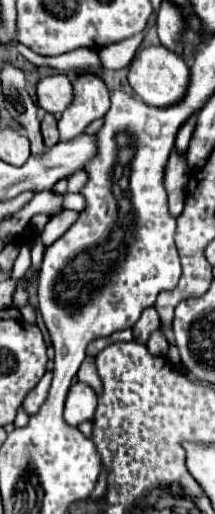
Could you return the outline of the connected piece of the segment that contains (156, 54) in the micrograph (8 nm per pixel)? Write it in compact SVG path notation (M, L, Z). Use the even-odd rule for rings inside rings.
M148 46L132 62L132 68L130 68L130 74L128 74L128 82L130 82L132 90L148 106L168 108L172 104L178 104L180 100L184 100L184 96L188 92L188 84L190 84L190 68L188 68L188 62L184 60L182 54L170 52L164 46Z

